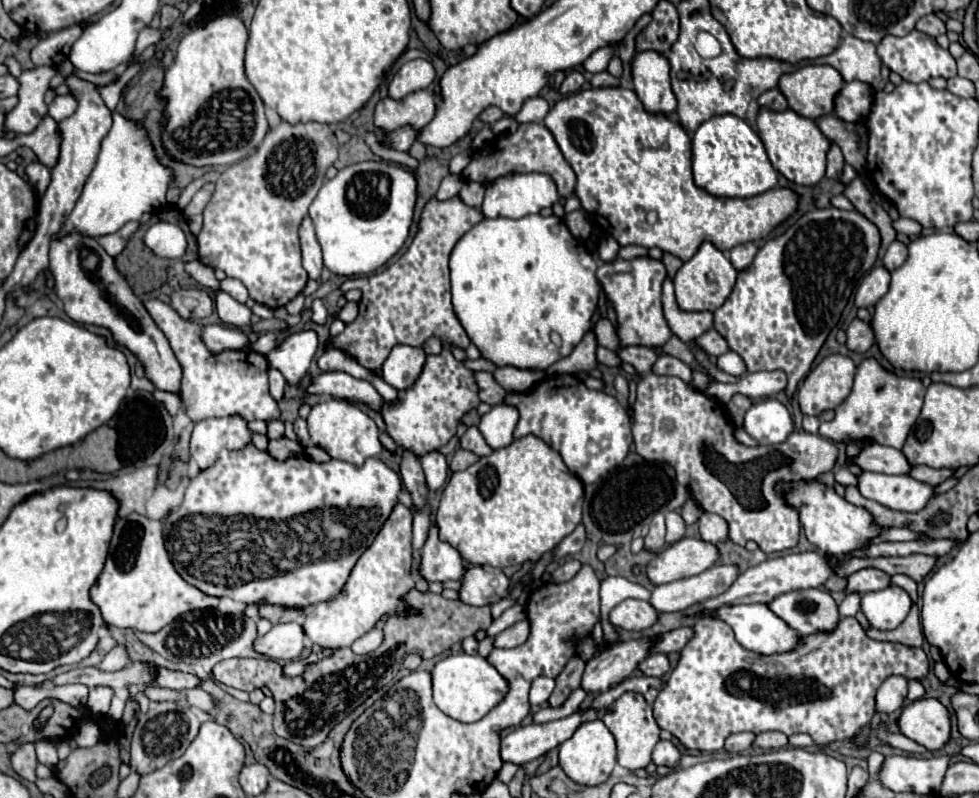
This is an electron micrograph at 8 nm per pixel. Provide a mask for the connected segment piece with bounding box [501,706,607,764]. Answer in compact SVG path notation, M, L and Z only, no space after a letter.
M587 706L587 708L579 708L575 710L571 716L567 718L561 718L561 720L555 720L555 722L545 722L545 724L529 724L529 726L521 726L521 728L515 728L511 730L509 734L505 734L501 738L501 758L505 762L513 762L513 764L525 764L525 762L531 762L535 758L541 758L545 756L549 750L557 748L561 742L569 740L575 730L583 724L583 722L593 722L593 720L601 720L605 716L607 710L597 710L593 706Z

